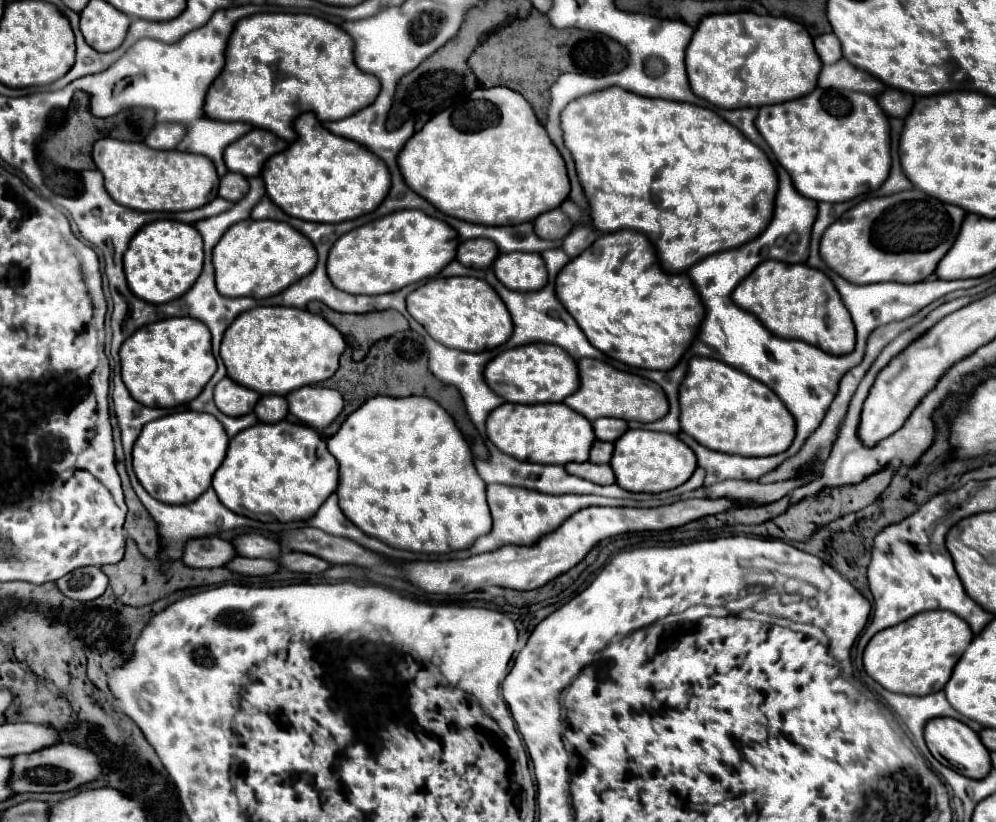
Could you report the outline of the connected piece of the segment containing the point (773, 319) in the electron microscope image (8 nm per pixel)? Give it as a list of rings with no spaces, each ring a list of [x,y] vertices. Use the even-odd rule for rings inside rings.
[[[780,260],[762,262],[736,290],[732,300],[742,310],[760,318],[760,322],[782,338],[796,338],[822,348],[828,354],[842,356],[854,350],[856,334],[850,324],[848,312],[838,302],[838,312],[832,312],[830,298],[840,298],[832,280],[806,264],[786,264]]]

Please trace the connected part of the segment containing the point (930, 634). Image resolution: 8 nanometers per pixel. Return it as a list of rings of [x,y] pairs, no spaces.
[[[946,610],[920,612],[894,628],[878,632],[864,650],[864,670],[882,688],[898,694],[932,694],[944,688],[956,662],[972,640],[968,622]]]

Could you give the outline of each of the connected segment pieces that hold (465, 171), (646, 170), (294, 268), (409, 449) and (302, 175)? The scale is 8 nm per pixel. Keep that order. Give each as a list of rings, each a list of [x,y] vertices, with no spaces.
[[[504,86],[478,88],[472,92],[468,110],[470,112],[444,110],[436,114],[422,132],[416,132],[400,150],[398,168],[404,182],[418,196],[426,198],[442,214],[488,226],[534,220],[536,216],[558,208],[568,198],[570,180],[566,176],[564,160],[522,94]]]
[[[612,86],[612,88],[604,88],[594,94],[586,94],[582,98],[572,100],[560,114],[560,128],[562,128],[564,146],[570,150],[572,158],[574,158],[584,196],[588,198],[590,220],[592,220],[594,228],[600,232],[616,232],[616,230],[624,230],[624,228],[640,230],[654,244],[658,258],[660,258],[660,266],[664,266],[664,270],[670,274],[682,274],[690,266],[694,266],[696,262],[700,262],[702,258],[706,258],[710,254],[732,250],[732,248],[742,246],[744,242],[750,242],[768,226],[768,222],[772,218],[778,180],[776,180],[776,174],[774,174],[774,168],[772,168],[768,156],[756,144],[752,144],[738,128],[734,128],[730,122],[726,122],[724,118],[720,118],[716,112],[712,112],[708,108],[702,108],[696,104],[686,104],[686,102],[644,98],[644,96],[632,94],[624,88]]]
[[[242,220],[228,228],[214,246],[212,262],[216,268],[216,288],[222,296],[268,298],[310,274],[312,266],[316,266],[316,250],[304,234],[286,222]]]
[[[426,396],[370,398],[344,420],[332,438],[328,438],[328,450],[340,466],[336,494],[344,516],[364,534],[392,548],[422,554],[448,554],[472,546],[476,538],[488,534],[492,528],[486,504],[486,484],[474,468],[470,446],[452,416]]]
[[[300,114],[300,118],[296,118],[294,122],[294,130],[298,134],[296,142],[292,142],[284,152],[268,158],[262,170],[266,196],[276,206],[280,206],[288,216],[294,216],[300,220],[332,222],[332,224],[370,214],[372,210],[376,210],[376,206],[380,206],[380,202],[386,198],[390,190],[390,174],[380,158],[376,158],[374,154],[368,154],[364,146],[356,146],[356,142],[348,142],[340,136],[326,132],[318,124],[314,114]]]

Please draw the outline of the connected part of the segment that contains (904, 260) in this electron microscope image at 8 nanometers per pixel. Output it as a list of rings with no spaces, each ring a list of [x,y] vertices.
[[[922,190],[866,198],[834,224],[820,242],[822,260],[852,284],[920,282],[928,278],[958,236],[966,212],[960,206],[930,198]]]

